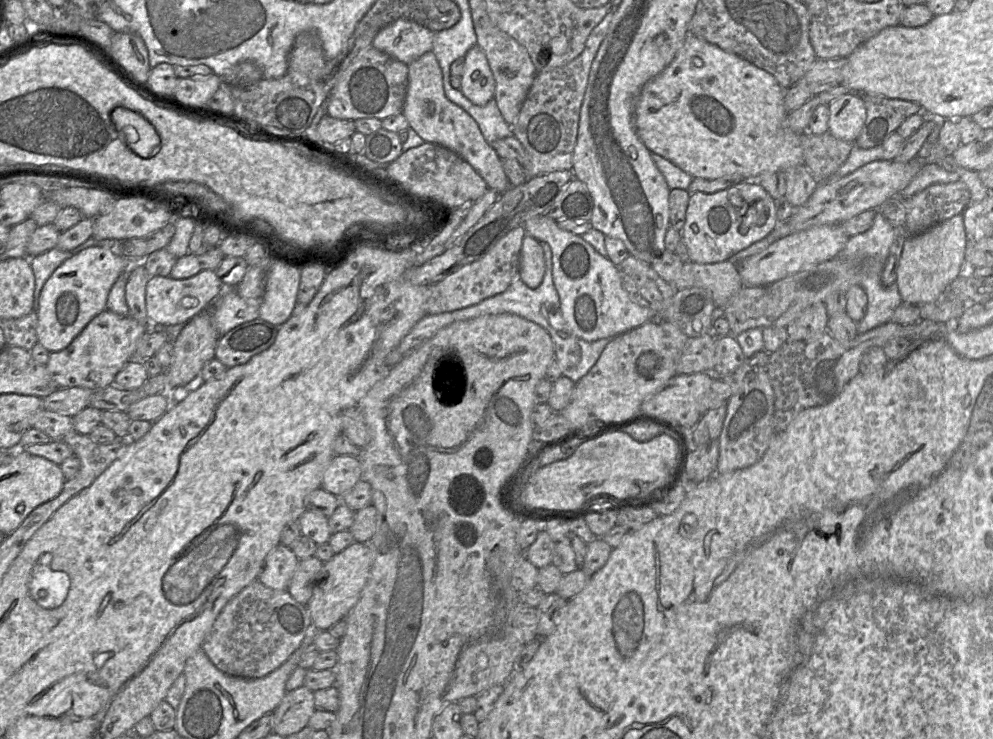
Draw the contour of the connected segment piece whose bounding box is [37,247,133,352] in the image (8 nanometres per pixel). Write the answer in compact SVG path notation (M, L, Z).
M90 247L87 248L83 251L81 251L80 253L72 256L71 258L67 259L66 261L64 261L55 271L54 273L51 275L51 277L47 280L47 282L45 283L42 292L40 294L40 302L39 302L39 312L38 312L38 324L37 324L37 336L38 336L38 342L43 345L47 350L49 350L50 352L58 352L61 350L66 349L71 343L72 341L84 330L84 328L90 323L90 321L96 317L99 313L101 313L102 311L107 309L107 299L109 296L109 292L112 288L112 286L114 285L114 283L116 282L116 280L118 279L118 277L125 271L129 271L129 276L130 276L130 271L131 271L131 267L133 266L133 262L131 260L129 260L128 258L125 258L124 256L122 256L118 251L115 250L110 250L108 248L102 248L102 247Z

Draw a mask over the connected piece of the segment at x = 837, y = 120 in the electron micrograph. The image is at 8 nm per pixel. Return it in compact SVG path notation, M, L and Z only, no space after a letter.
M848 93L828 106L829 133L839 140L854 144L862 132L867 117L862 95Z

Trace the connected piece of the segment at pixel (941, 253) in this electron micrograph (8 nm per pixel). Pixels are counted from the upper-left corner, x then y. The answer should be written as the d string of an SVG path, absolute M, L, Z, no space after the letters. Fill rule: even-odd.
M962 214L906 238L897 268L896 284L902 302L923 304L941 298L949 284L966 270L966 236Z

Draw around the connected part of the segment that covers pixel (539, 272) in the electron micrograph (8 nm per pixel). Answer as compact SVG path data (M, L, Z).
M526 234L520 252L519 278L527 287L536 289L541 284L544 273L545 260L541 242Z

